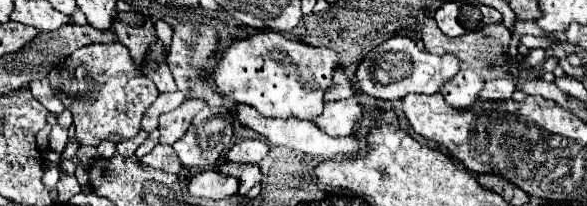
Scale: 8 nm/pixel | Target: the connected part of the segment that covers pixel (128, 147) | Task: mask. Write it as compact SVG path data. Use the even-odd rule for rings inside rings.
M145 133L139 135L139 139L129 139L129 141L123 141L117 145L117 153L123 155L123 157L133 157L135 149L145 141Z

